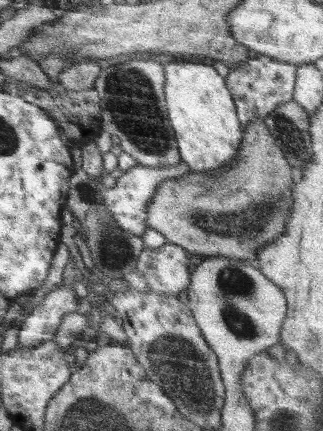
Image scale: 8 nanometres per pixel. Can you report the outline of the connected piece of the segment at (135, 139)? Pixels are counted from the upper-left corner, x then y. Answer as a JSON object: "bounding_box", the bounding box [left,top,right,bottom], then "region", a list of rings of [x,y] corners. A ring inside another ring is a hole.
{"bounding_box":[96,57,181,166],"region":[[[149,57],[147,61],[131,60],[126,63],[114,61],[112,66],[104,69],[97,80],[96,88],[102,95],[103,125],[102,128],[113,136],[119,138],[122,152],[130,154],[137,165],[177,166],[181,162],[174,130],[170,124],[169,112],[166,108],[166,74],[161,57]]]}

